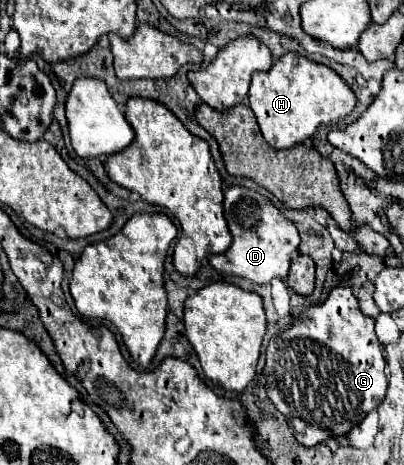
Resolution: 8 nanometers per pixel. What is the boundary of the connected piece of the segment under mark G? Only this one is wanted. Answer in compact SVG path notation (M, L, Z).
M334 287L322 305L308 307L304 313L298 315L290 329L270 339L266 349L264 373L268 381L268 397L286 417L298 443L312 447L326 441L328 437L346 435L382 403L388 387L384 369L384 345L374 333L374 319L366 317L360 311L358 299L350 287Z

